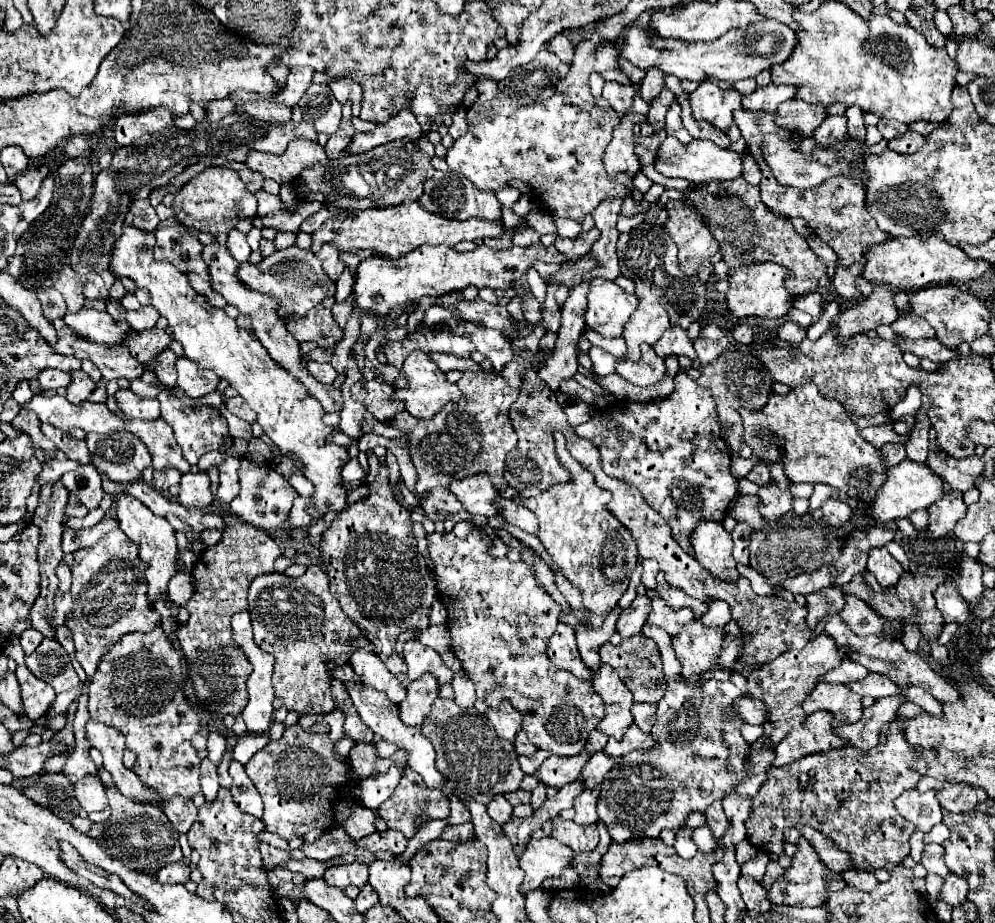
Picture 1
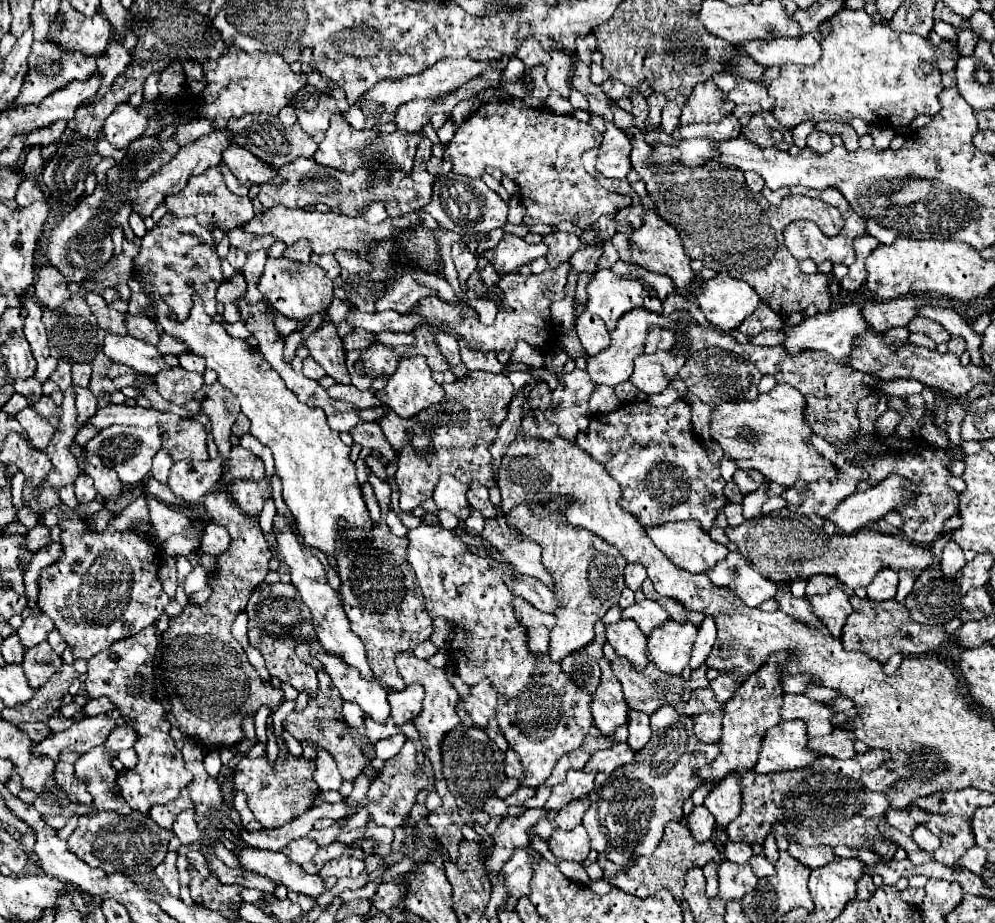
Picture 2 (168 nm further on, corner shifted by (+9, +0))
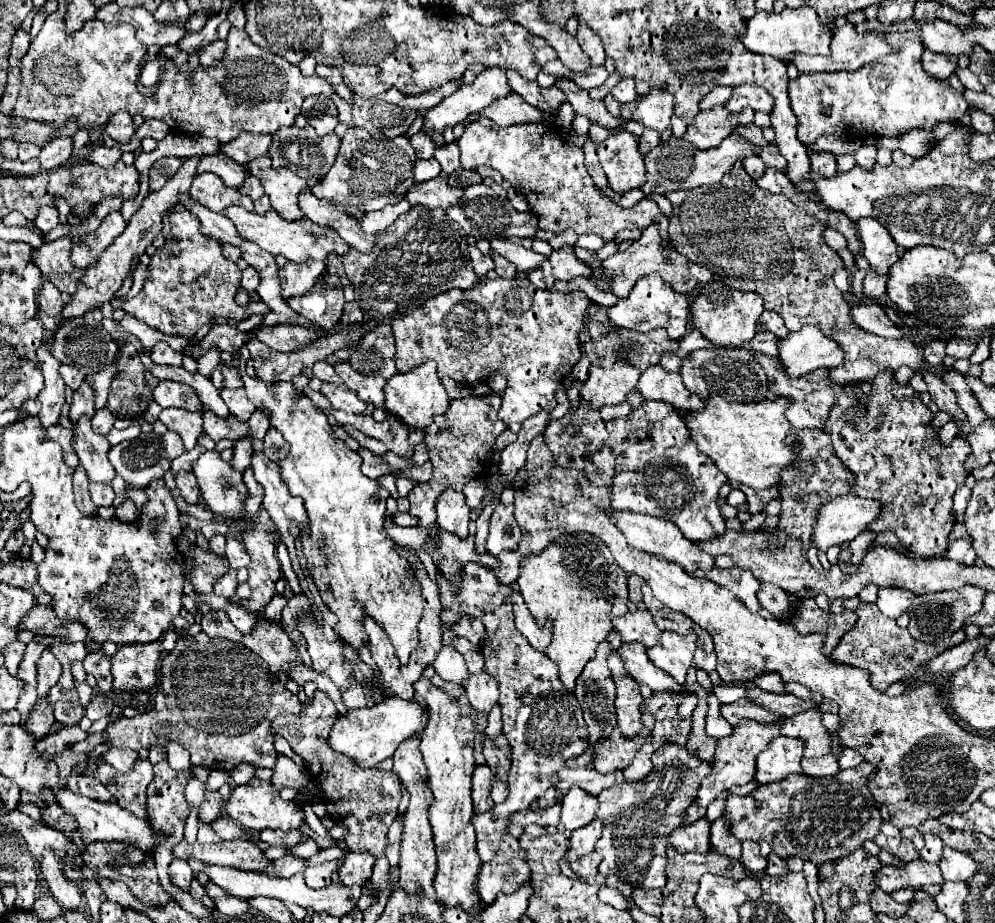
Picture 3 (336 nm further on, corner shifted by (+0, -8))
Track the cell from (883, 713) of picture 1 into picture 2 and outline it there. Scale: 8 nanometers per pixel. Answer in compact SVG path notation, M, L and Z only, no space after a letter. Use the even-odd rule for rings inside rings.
M835 727L829 735L809 739L809 747L813 751L819 751L819 755L833 755L837 759L851 759L857 755L853 741L855 741L855 735L853 735L853 731L849 731L849 727Z

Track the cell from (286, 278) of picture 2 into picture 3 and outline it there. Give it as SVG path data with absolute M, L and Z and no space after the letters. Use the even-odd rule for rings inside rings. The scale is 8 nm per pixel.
M328 275L328 287L324 287L324 291L316 291L312 287L312 291L304 293L302 297L290 299L288 307L300 315L312 319L314 323L318 323L326 331L330 331L340 321L344 303L346 301L344 301L340 277Z

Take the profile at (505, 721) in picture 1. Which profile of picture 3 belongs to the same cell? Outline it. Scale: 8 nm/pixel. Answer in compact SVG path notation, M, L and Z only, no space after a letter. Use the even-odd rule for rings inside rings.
M480 671L480 673L470 673L464 679L462 685L464 685L466 697L470 699L472 707L476 711L490 713L490 709L498 701L498 683L496 683L496 679L492 675L488 675L486 671Z

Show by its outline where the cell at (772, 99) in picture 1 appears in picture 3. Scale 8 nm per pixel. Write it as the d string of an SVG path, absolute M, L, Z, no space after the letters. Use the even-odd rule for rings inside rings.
M740 85L732 91L732 99L726 103L726 109L730 113L738 113L744 107L752 107L754 111L770 113L772 111L772 97L762 87Z

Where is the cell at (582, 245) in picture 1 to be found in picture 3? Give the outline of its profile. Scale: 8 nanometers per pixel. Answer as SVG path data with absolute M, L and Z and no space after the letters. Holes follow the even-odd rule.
M564 245L562 249L552 251L548 261L552 265L554 279L560 279L560 281L570 281L574 277L590 277L592 275L592 269L576 259L572 245Z

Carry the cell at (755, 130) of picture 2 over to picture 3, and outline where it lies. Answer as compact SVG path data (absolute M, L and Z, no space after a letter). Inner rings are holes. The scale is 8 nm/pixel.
M728 135L728 139L724 139L724 143L720 147L708 149L708 151L700 151L684 139L670 137L668 141L654 147L648 155L644 155L644 163L646 163L646 171L648 171L648 181L644 187L652 187L650 189L652 193L664 195L668 191L714 185L722 179L724 173L730 171L732 163L742 161L746 155L752 155L752 153L756 153L754 147L740 135Z

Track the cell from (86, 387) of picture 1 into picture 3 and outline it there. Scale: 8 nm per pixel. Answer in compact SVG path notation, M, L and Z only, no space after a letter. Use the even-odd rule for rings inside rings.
M100 409L100 411L96 411L96 415L92 417L92 429L94 429L94 433L98 433L98 435L106 435L106 433L112 429L114 421L116 421L116 417L114 417L108 409Z

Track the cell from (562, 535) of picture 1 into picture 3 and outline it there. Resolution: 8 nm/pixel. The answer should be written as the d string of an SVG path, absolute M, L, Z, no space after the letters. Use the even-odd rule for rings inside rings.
M579 533L570 535L564 544L567 547L550 543L540 555L528 557L518 587L536 623L544 625L552 619L552 643L544 653L558 665L558 679L574 693L584 665L594 657L598 643L612 631L612 617L628 611L628 587L626 571L616 563L606 563L610 551L600 539Z

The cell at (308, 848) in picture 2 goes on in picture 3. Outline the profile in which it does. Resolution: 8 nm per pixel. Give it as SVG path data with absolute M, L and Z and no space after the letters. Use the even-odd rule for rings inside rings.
M284 855L284 857L280 857L278 861L274 861L268 869L264 869L264 875L288 879L288 877L296 875L298 871L302 871L304 867L306 867L306 861L304 861L304 859L296 859L296 857L292 857L292 855Z

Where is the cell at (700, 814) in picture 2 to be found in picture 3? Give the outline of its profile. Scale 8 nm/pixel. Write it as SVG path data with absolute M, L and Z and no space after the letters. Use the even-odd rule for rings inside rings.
M698 819L694 825L678 827L668 837L668 847L678 853L708 853L708 835L710 823L706 819Z

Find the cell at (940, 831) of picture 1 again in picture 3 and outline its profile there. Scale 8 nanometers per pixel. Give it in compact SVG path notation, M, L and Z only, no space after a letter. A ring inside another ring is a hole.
M926 833L926 835L924 835L924 841L926 841L926 845L924 845L924 849L920 851L920 857L922 857L924 861L928 861L928 863L938 863L938 861L942 859L942 847L944 847L942 839L936 837L934 833Z

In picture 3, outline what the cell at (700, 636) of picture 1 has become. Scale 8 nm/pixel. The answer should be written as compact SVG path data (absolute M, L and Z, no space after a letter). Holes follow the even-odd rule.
M664 631L664 635L660 635L658 643L654 647L650 647L648 659L656 667L668 671L678 683L684 683L688 669L694 665L692 663L694 647L696 647L696 635L692 635L692 633L678 635L672 631Z

